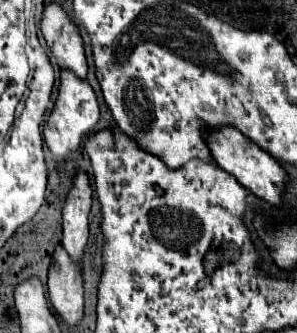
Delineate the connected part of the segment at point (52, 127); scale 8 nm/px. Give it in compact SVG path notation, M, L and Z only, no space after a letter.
M61 71L61 85L59 85L59 95L53 107L53 113L49 115L49 121L43 127L43 139L53 153L53 159L57 163L65 163L69 153L77 151L83 143L83 139L89 135L89 131L97 125L99 121L99 105L95 99L95 93L87 81L77 79L71 71Z

